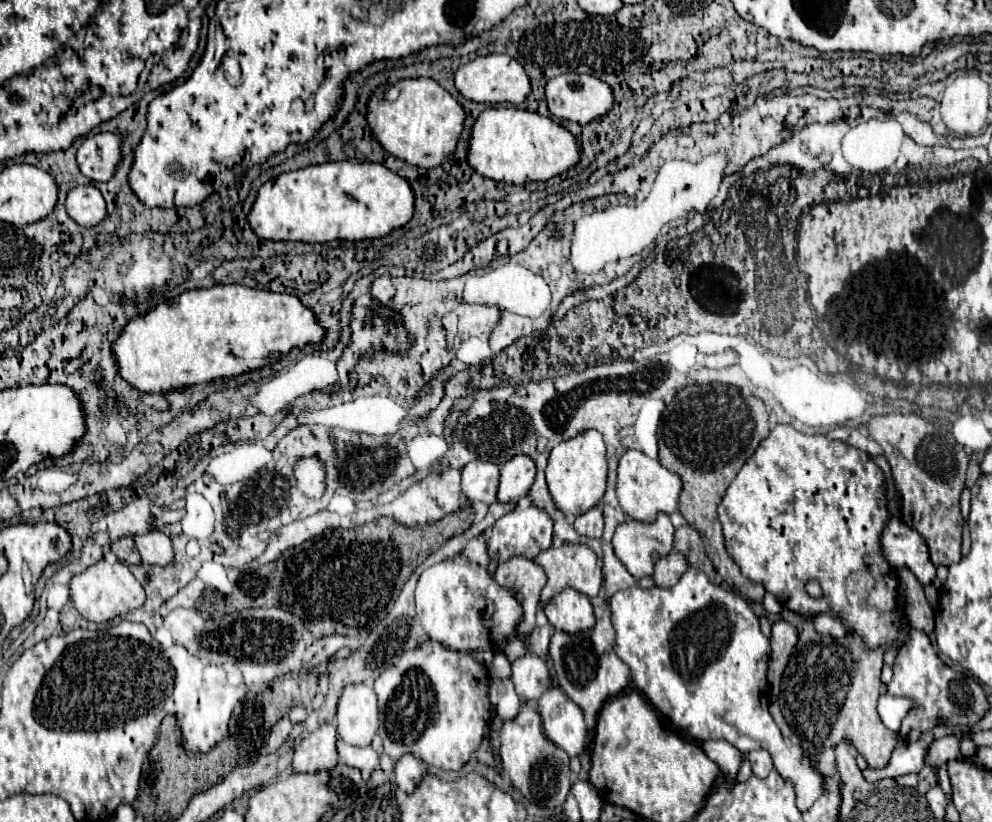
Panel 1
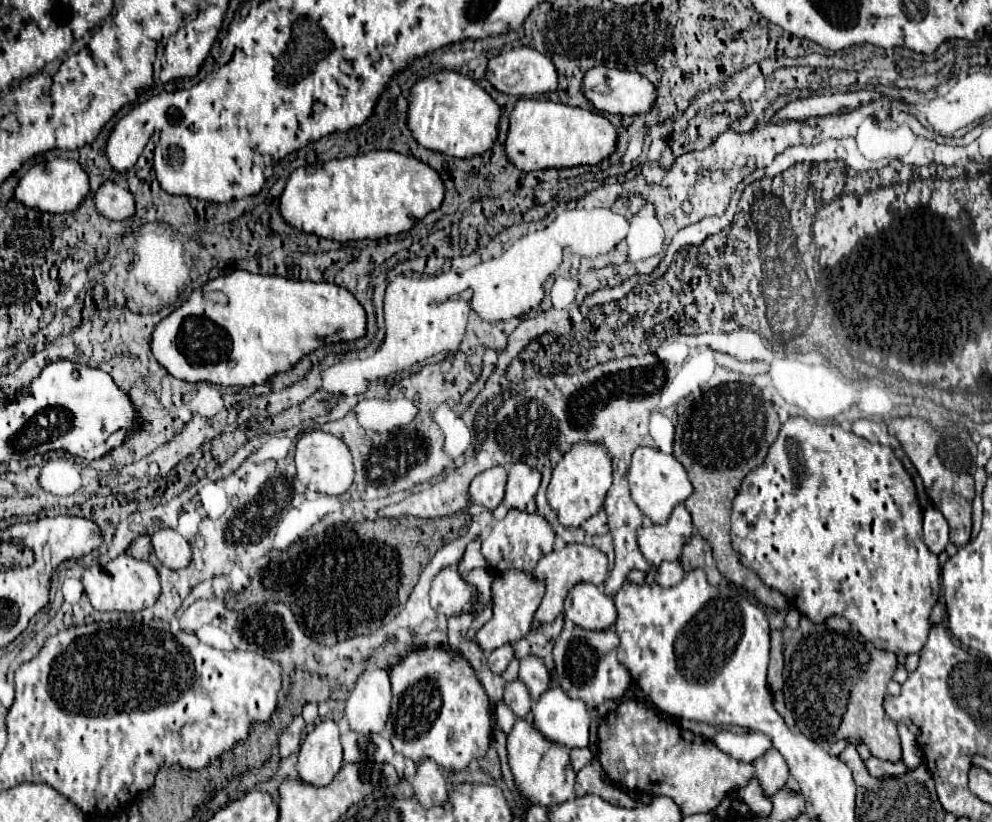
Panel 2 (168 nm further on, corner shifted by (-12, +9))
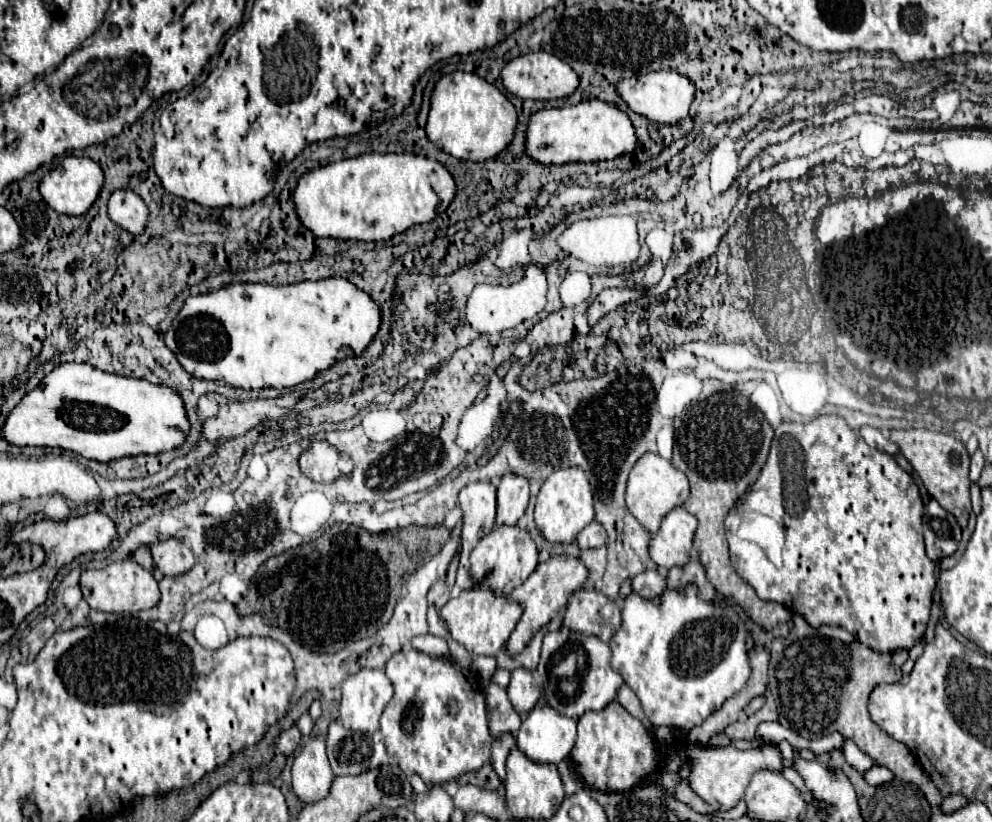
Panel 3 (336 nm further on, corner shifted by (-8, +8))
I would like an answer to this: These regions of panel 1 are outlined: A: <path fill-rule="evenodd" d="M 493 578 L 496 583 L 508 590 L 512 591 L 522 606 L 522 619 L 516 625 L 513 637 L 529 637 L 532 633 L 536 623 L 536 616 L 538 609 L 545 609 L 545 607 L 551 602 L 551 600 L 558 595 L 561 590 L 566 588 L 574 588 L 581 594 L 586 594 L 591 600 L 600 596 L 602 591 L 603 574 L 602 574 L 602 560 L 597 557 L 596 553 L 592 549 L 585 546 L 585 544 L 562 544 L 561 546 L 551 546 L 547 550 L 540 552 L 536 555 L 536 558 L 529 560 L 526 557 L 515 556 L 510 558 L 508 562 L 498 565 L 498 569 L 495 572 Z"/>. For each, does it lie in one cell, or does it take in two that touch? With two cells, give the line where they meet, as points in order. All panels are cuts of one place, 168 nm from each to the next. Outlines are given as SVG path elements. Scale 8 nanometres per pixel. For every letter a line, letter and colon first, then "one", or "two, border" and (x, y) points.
A: two, border (533, 558), (543, 569), (546, 577), (545, 584), (539, 594), (539, 607)

